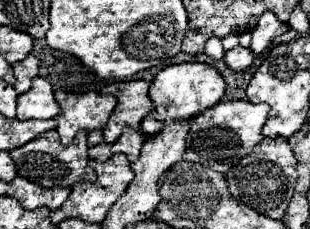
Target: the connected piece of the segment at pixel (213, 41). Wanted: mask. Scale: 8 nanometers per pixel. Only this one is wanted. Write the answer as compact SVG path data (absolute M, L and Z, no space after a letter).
M210 38L210 40L206 42L206 54L212 56L212 58L216 58L216 60L222 60L222 56L224 56L222 42L220 42L218 38Z

